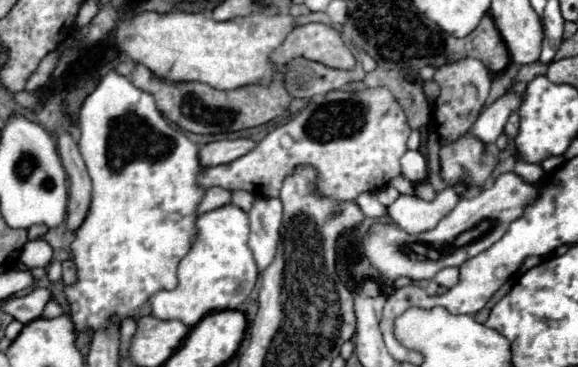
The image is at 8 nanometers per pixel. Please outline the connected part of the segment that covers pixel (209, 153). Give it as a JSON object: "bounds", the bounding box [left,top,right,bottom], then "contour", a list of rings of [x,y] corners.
{"bounds":[198,139,256,167],"contour":[[[222,139],[222,141],[212,141],[206,143],[198,157],[200,157],[200,165],[202,167],[210,167],[210,165],[224,165],[230,163],[238,157],[242,157],[244,153],[248,153],[256,143],[250,139]]]}

